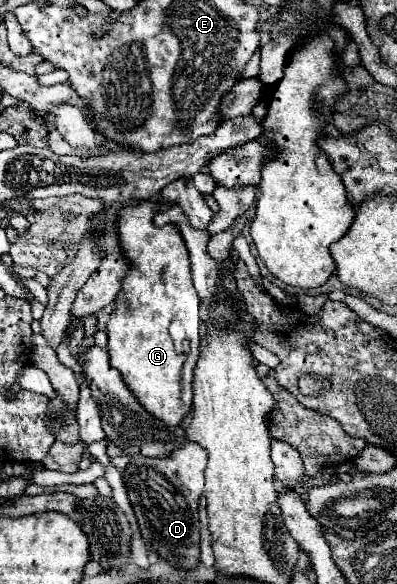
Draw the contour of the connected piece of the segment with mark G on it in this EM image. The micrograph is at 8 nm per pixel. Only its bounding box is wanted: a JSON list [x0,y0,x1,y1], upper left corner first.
[107,201,199,425]

